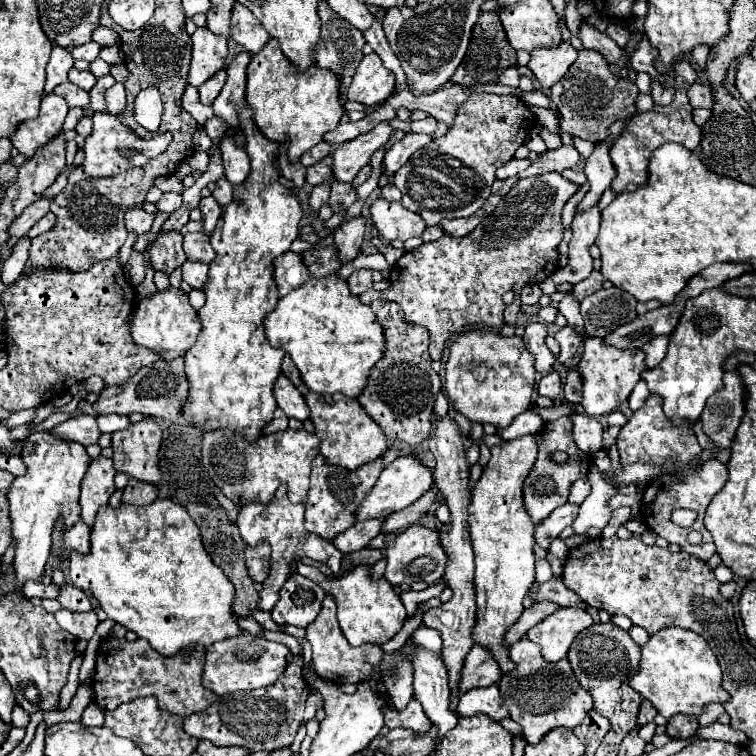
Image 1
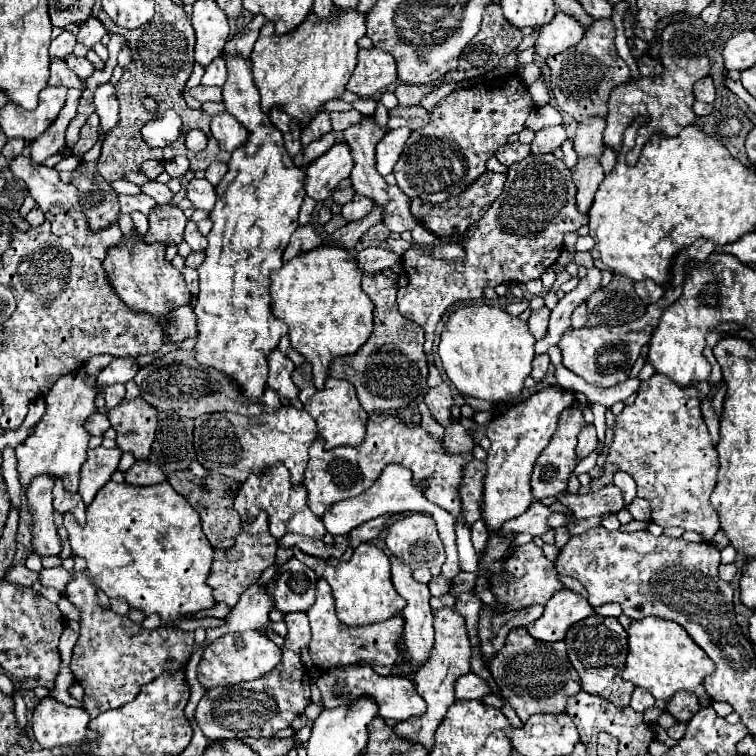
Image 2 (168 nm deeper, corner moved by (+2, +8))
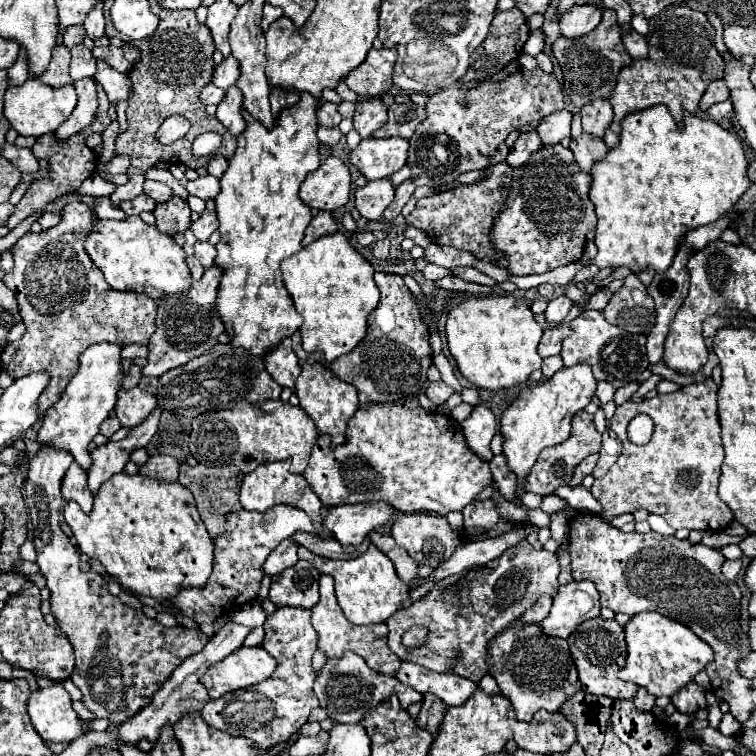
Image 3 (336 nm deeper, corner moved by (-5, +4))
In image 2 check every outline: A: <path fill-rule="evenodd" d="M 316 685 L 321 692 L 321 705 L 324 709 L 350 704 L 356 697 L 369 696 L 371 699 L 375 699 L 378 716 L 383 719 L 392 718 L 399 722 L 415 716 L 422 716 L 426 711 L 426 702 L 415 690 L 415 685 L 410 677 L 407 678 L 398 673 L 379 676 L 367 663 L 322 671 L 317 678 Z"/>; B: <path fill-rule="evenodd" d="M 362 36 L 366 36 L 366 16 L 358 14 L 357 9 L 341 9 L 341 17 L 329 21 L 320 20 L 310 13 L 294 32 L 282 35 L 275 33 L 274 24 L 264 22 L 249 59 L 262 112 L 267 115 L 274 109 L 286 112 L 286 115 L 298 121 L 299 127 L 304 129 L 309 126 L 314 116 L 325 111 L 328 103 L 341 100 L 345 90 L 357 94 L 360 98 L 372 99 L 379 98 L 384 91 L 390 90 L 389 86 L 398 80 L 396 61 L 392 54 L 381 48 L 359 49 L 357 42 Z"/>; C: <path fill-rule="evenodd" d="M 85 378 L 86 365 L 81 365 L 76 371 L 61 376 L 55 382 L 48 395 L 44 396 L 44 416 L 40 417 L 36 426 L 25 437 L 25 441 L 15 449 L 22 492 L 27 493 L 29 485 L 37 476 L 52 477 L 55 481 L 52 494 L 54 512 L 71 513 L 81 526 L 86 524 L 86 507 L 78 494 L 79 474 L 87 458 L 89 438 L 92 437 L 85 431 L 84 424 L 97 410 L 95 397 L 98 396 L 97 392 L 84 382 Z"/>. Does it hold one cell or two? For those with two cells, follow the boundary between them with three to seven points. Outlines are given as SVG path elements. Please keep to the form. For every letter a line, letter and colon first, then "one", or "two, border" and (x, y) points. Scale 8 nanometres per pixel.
A: one
B: two, border (360, 49), (356, 56), (356, 66), (346, 83), (346, 89)
C: two, border (55, 482), (58, 480), (66, 490), (77, 493)

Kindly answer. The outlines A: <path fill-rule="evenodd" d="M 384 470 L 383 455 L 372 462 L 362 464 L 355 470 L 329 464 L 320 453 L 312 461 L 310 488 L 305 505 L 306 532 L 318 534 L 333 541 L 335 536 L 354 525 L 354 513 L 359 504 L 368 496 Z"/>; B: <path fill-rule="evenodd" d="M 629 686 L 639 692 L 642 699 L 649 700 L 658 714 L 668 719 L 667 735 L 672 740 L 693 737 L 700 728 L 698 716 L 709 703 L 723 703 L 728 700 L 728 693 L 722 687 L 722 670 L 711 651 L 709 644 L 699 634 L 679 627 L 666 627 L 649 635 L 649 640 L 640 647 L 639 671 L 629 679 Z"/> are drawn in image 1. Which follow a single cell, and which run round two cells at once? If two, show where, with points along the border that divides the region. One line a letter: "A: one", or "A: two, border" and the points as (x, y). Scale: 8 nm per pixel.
A: one
B: two, border (697, 717), (693, 714), (675, 713), (667, 718)

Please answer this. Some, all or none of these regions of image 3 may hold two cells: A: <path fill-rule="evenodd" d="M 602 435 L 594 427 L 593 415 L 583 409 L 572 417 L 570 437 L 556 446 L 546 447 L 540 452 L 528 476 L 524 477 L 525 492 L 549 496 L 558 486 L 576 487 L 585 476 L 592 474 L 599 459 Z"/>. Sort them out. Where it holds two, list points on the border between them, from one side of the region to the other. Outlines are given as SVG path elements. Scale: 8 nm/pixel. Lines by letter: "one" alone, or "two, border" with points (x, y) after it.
A: two, border (598, 453), (595, 452), (586, 456), (575, 467), (568, 484)

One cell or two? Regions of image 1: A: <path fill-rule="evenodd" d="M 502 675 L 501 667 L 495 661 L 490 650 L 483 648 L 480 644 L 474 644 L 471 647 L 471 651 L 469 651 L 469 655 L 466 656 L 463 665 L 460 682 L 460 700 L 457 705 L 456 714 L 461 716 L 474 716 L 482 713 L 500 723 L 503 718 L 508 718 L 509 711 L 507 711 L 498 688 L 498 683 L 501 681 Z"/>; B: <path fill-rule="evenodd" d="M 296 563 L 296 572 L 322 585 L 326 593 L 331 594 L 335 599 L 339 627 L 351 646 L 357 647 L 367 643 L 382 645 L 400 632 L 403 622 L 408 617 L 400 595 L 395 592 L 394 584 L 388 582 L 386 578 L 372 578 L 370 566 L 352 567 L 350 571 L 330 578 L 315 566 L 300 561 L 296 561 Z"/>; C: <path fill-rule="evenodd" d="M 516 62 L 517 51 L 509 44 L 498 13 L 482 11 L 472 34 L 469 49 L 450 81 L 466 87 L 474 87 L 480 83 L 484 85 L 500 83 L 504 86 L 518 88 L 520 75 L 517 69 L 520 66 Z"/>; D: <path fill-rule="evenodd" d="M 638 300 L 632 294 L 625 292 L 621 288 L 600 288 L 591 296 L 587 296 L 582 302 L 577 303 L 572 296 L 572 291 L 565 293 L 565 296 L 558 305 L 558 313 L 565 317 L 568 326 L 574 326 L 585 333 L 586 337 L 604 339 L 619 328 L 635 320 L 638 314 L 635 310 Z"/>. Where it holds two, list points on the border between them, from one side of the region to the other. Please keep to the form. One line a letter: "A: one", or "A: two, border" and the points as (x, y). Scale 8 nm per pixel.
A: two, border (497, 685), (472, 687), (460, 695)
B: one
C: two, border (515, 62), (499, 76), (499, 82)
D: two, border (580, 303), (580, 314), (585, 322), (584, 332)

